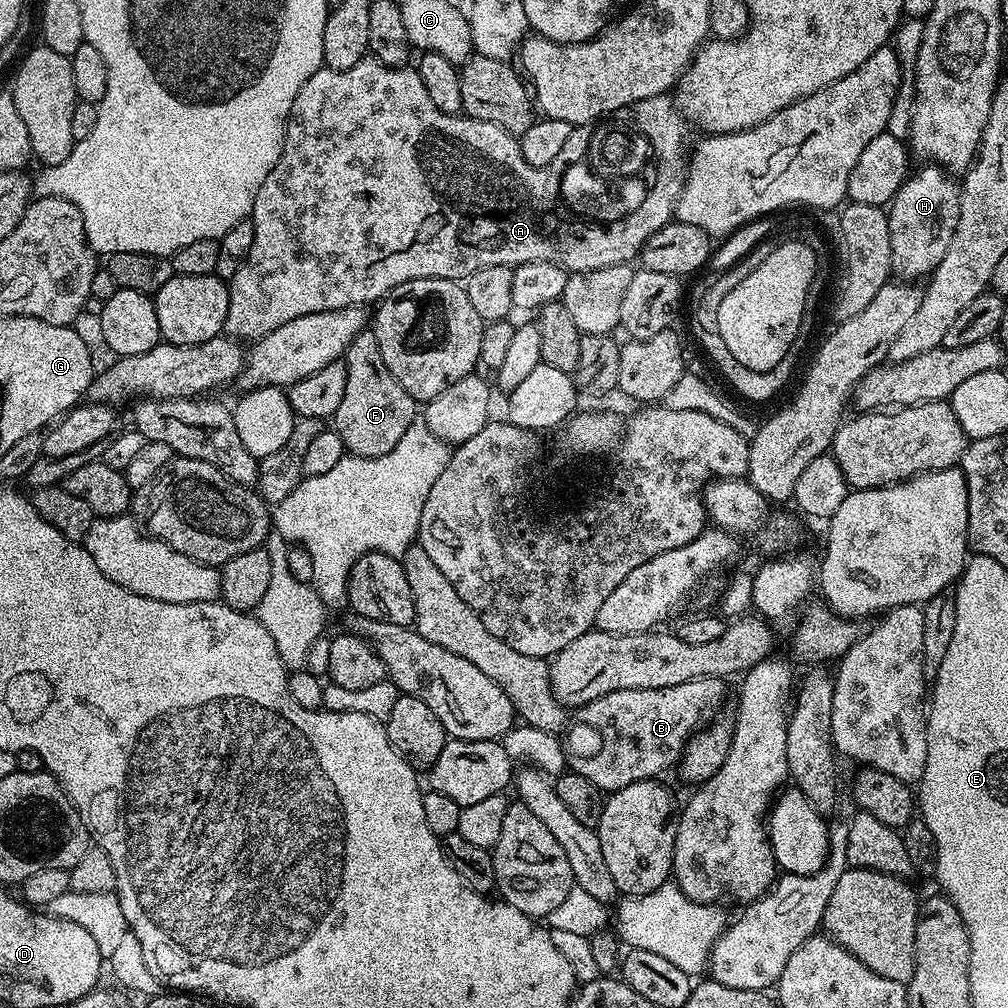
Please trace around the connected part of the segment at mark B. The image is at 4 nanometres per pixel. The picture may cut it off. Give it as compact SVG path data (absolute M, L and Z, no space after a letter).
M706 678L681 682L678 686L666 686L658 690L614 690L602 698L591 700L575 713L576 721L573 724L571 721L563 733L567 767L583 778L588 778L604 794L622 790L622 786L630 786L630 782L663 777L667 768L675 769L679 765L684 745L701 727L700 719L704 715L712 718L719 713L716 711L724 700L724 684L725 681L721 678Z

